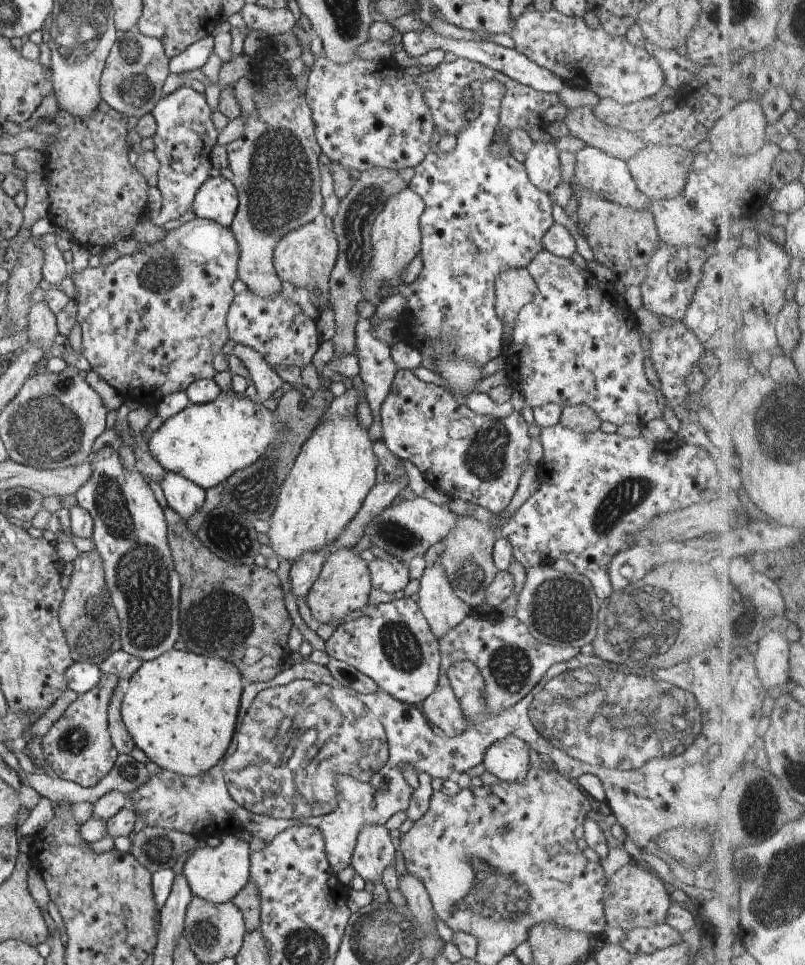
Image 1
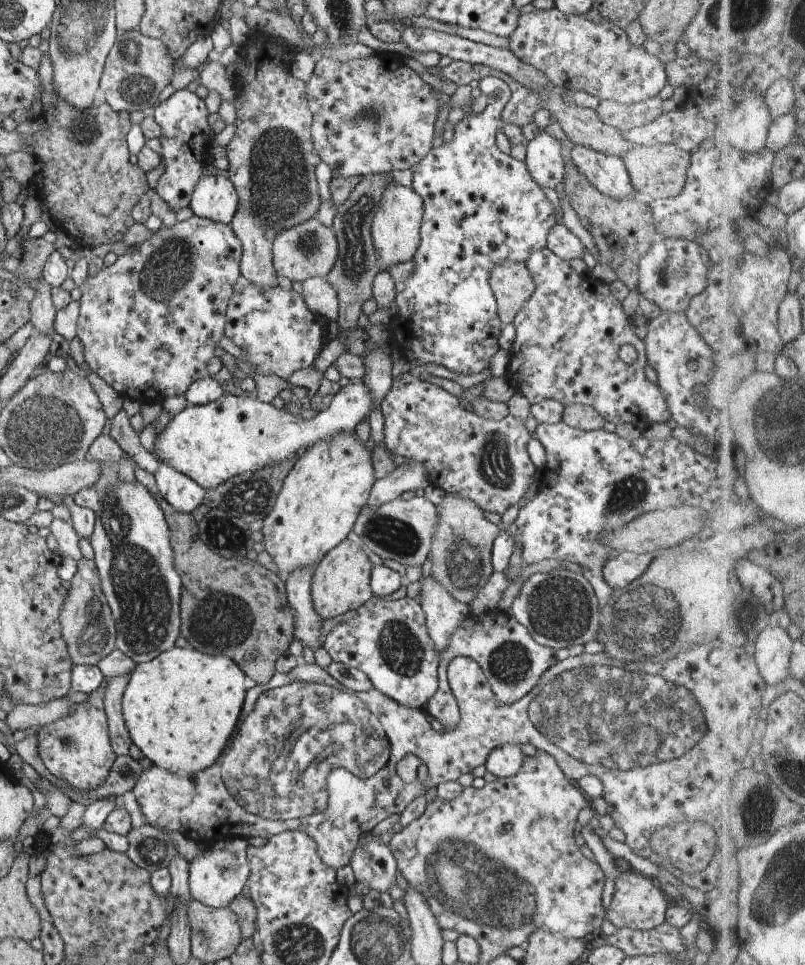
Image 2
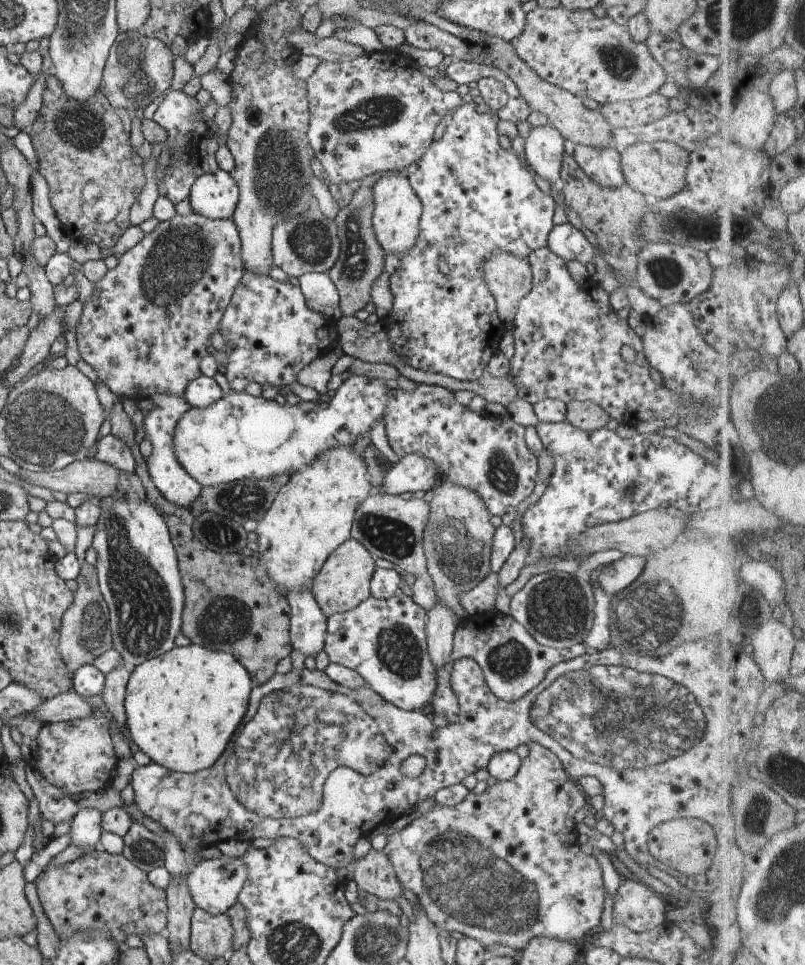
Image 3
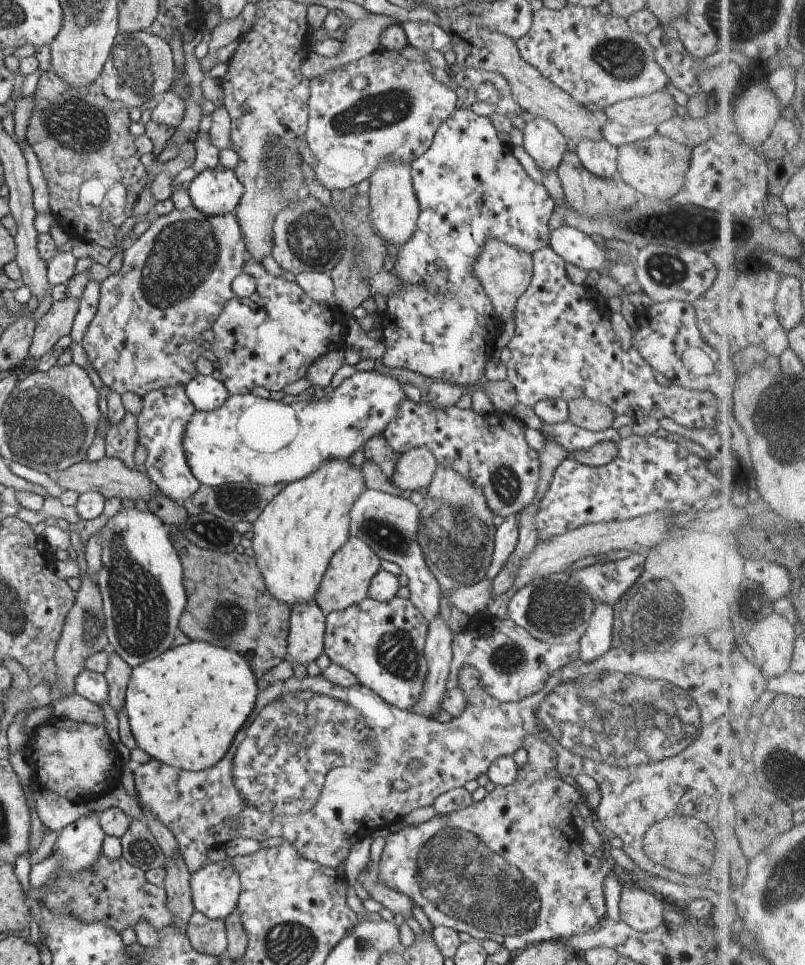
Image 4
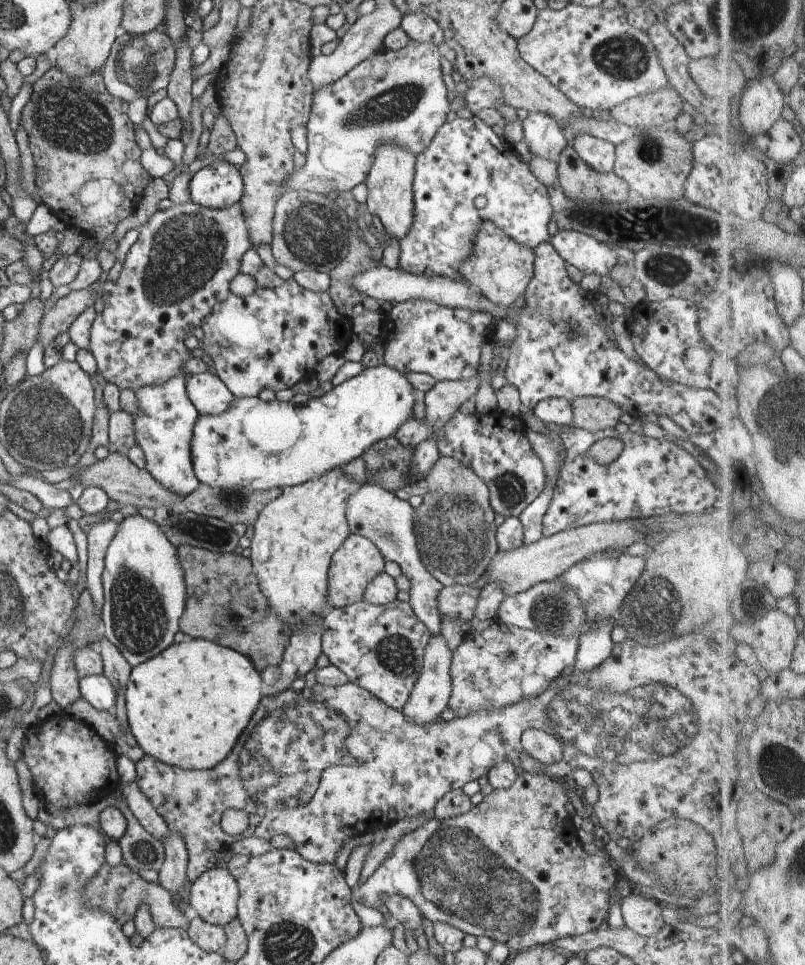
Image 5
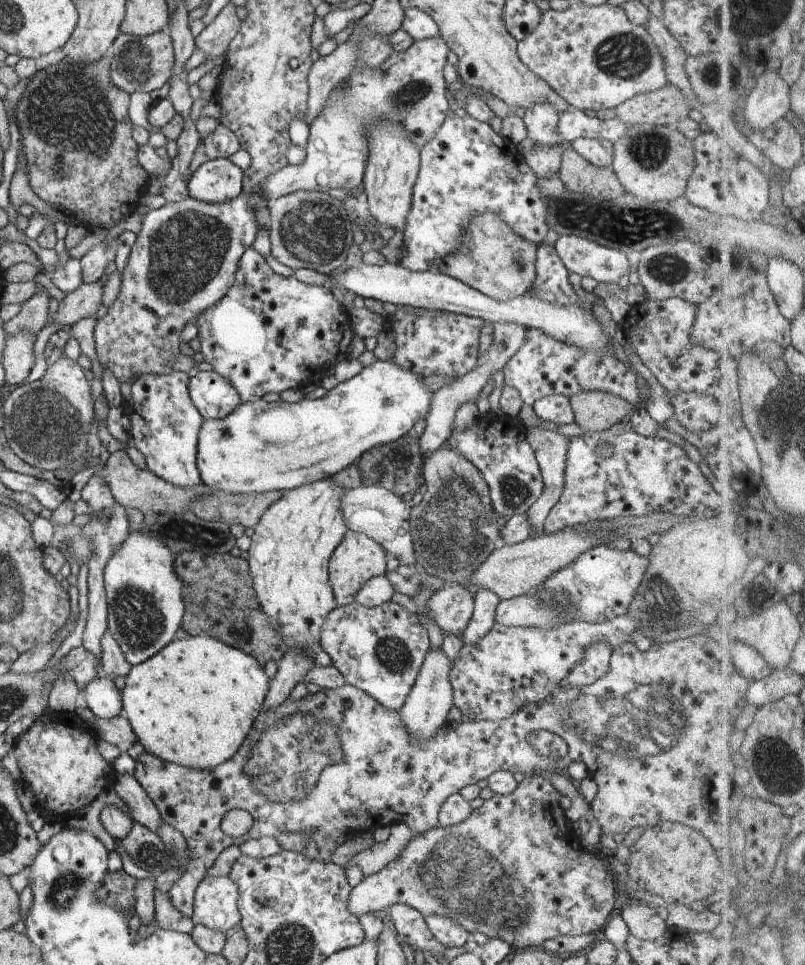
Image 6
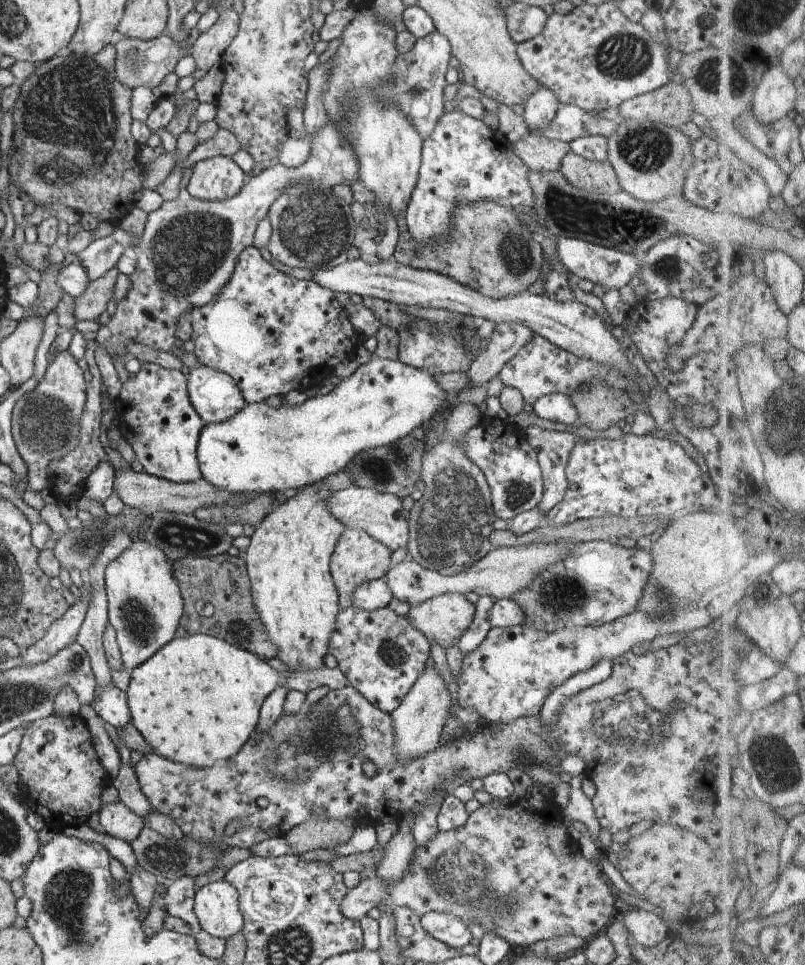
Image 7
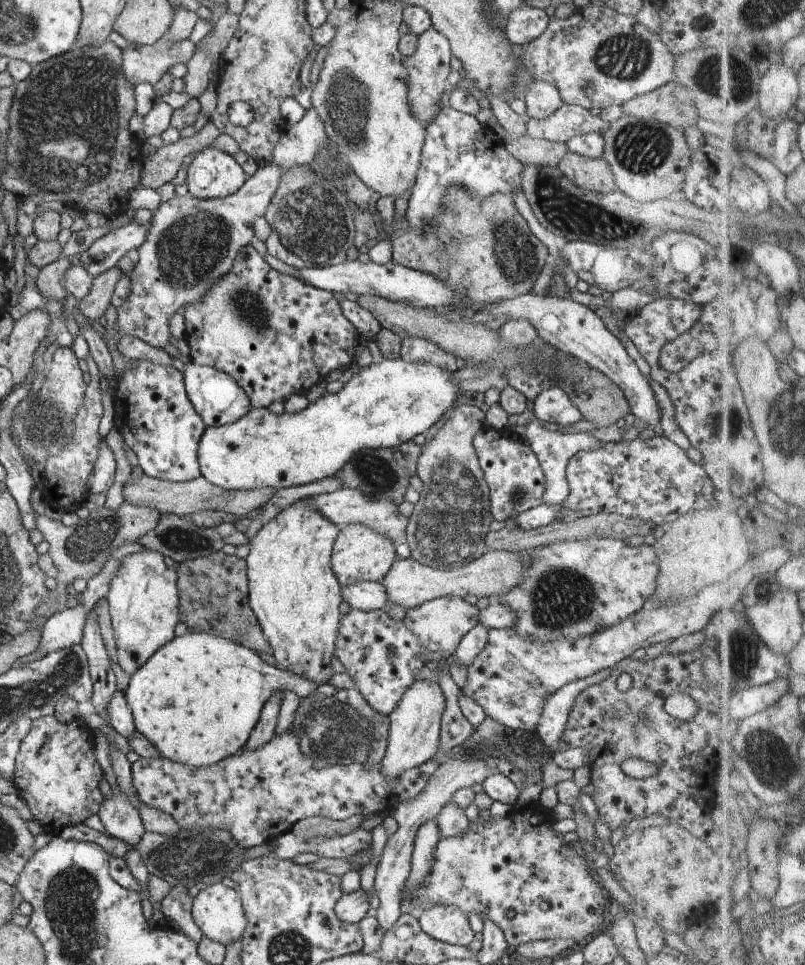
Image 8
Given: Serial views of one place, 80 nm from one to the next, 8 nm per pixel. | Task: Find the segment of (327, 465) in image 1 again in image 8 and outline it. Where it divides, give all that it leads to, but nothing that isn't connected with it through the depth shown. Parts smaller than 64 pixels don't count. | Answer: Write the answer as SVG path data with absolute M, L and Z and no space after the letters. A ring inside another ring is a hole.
M301 499L294 502L292 506L284 508L274 520L268 522L262 530L250 540L250 552L247 562L247 580L249 586L249 606L257 617L258 623L262 628L262 632L268 644L270 644L271 654L275 658L275 666L286 672L292 672L296 676L304 676L306 680L310 680L312 684L318 684L318 686L326 683L330 683L334 670L332 669L332 660L335 657L334 648L336 648L336 640L338 640L338 630L340 630L341 613L340 604L342 604L343 597L341 596L341 587L334 576L334 572L331 568L331 555L334 547L334 542L338 537L339 527L330 523L330 520L326 520L322 514L318 514L312 504L308 502L308 499Z

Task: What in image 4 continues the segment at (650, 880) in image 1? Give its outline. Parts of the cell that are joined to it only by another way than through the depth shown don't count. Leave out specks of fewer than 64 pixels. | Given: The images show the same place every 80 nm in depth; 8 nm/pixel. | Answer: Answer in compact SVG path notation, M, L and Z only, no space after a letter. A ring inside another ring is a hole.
M638 883L624 884L619 904L620 921L640 933L652 932L667 921L663 901Z

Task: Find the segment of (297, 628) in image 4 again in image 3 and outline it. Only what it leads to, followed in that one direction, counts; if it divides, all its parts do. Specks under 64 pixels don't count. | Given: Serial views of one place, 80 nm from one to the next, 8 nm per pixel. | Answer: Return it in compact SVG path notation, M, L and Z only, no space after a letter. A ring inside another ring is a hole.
M292 589L287 594L290 608L291 646L305 658L316 657L325 646L327 617L308 589Z

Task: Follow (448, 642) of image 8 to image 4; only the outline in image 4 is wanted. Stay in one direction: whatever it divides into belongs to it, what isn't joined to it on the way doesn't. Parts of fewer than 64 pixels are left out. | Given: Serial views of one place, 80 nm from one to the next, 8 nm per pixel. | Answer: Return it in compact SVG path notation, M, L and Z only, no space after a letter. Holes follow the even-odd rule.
M482 581L467 586L458 586L448 592L449 604L470 618L485 612L490 606L492 581Z

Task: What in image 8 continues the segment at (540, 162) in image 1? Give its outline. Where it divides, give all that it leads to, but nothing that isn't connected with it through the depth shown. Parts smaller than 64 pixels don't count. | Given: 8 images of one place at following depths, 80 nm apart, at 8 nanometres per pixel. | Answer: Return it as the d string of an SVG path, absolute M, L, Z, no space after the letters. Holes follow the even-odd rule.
M536 81L523 96L528 107L527 118L548 119L564 104L558 88L545 81Z

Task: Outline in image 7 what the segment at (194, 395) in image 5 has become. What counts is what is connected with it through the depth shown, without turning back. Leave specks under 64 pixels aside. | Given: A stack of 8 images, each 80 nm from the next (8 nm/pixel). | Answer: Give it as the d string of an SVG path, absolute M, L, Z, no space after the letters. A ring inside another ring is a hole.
M205 365L191 368L186 384L190 403L205 425L229 420L246 406L237 383Z

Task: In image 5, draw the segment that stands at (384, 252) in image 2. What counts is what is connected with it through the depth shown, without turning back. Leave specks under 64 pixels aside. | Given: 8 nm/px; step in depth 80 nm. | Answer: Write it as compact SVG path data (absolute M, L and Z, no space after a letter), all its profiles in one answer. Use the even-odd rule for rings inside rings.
M380 144L374 152L374 162L372 162L370 172L366 176L366 186L368 186L367 209L374 218L382 222L386 232L390 237L402 241L406 232L412 226L414 217L413 201L413 180L416 166L416 154L392 146L392 144Z

